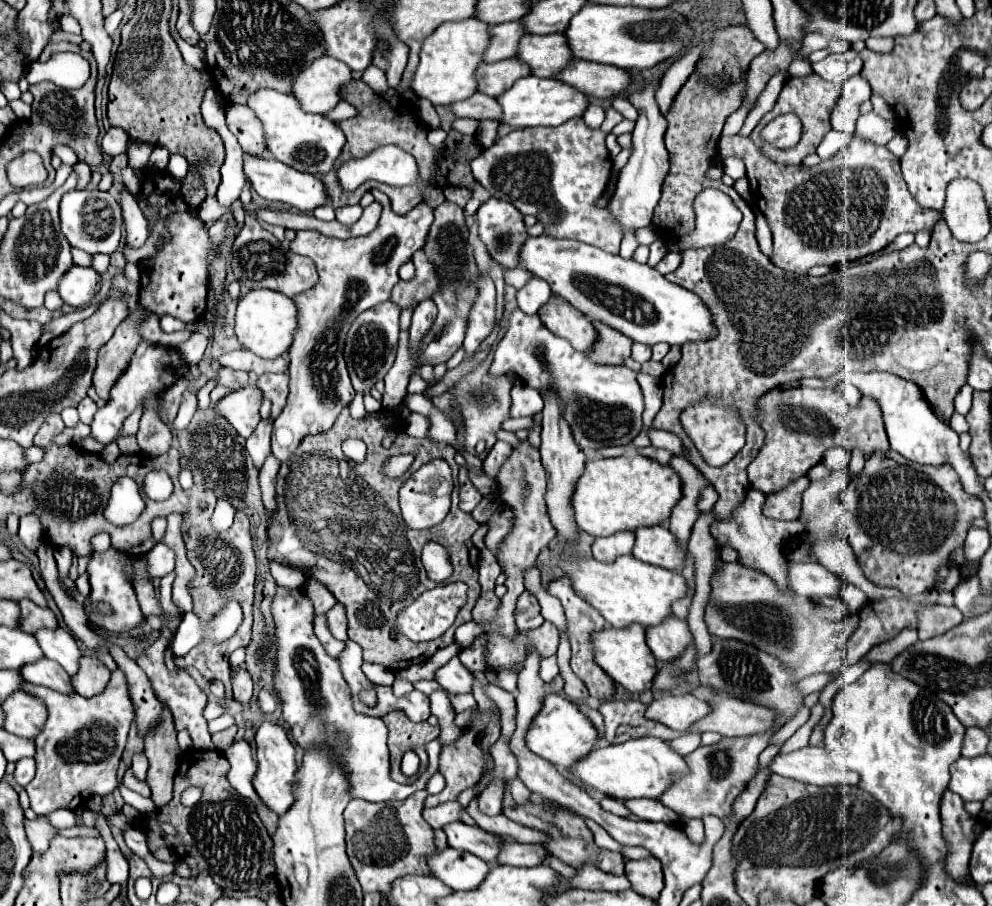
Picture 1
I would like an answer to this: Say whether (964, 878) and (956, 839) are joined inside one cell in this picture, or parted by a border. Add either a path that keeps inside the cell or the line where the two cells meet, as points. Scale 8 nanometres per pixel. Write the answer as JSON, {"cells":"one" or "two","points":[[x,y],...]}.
{"cells":"one","points":[[958,858]]}

